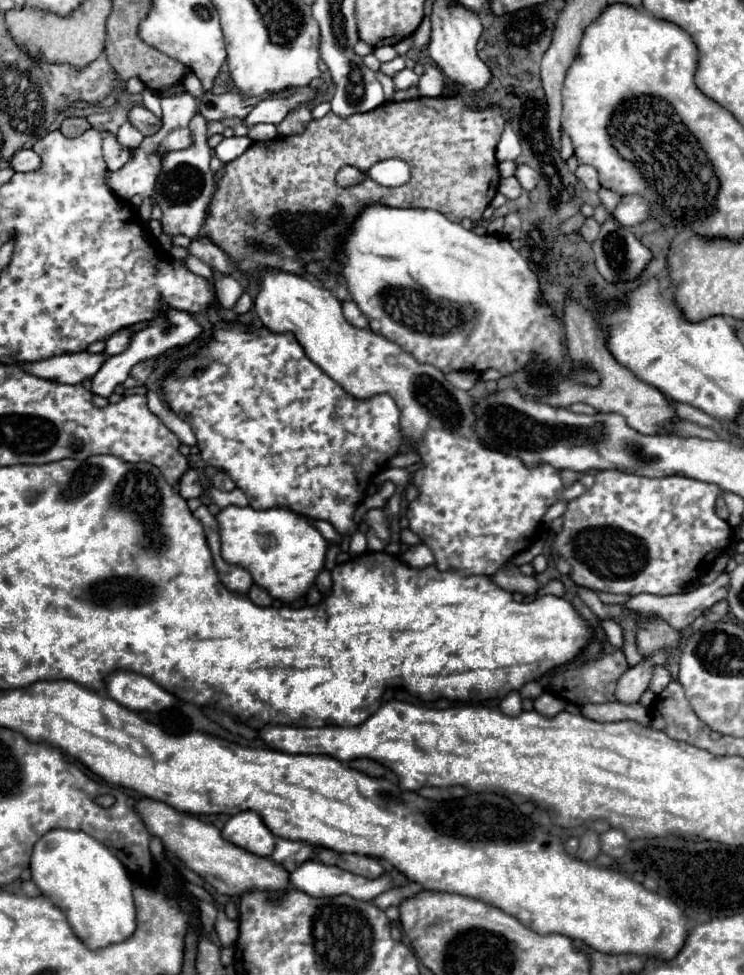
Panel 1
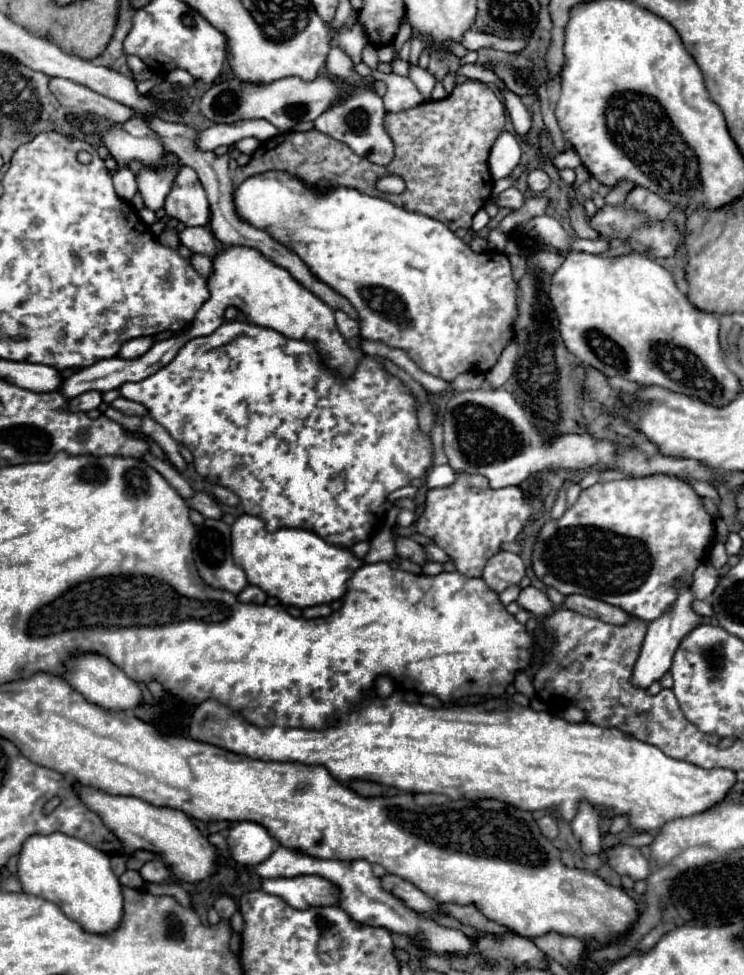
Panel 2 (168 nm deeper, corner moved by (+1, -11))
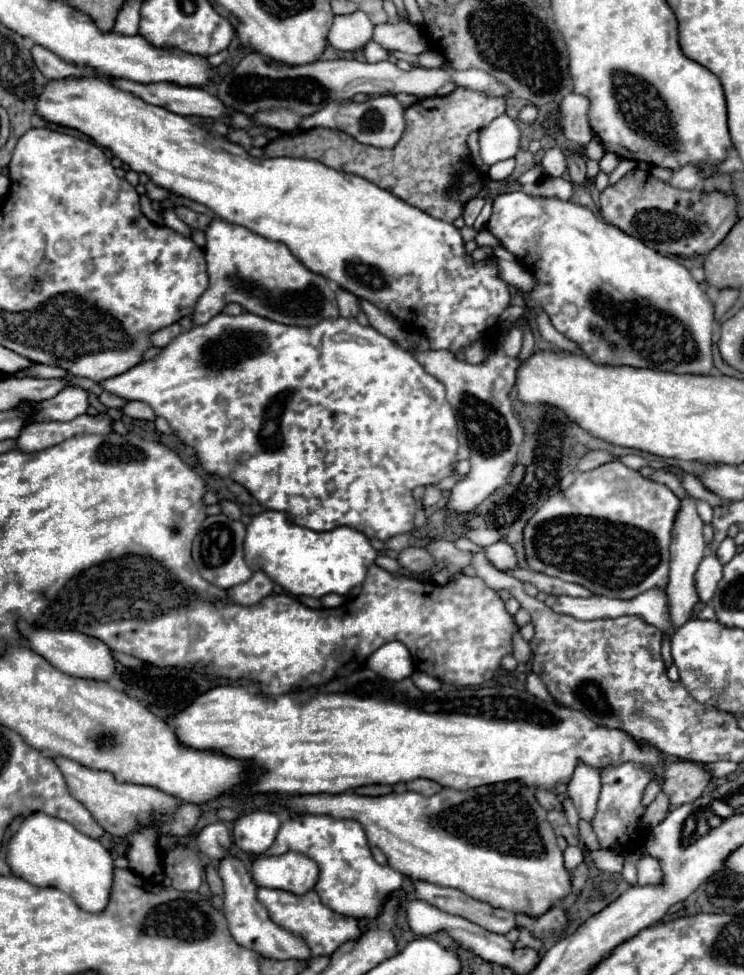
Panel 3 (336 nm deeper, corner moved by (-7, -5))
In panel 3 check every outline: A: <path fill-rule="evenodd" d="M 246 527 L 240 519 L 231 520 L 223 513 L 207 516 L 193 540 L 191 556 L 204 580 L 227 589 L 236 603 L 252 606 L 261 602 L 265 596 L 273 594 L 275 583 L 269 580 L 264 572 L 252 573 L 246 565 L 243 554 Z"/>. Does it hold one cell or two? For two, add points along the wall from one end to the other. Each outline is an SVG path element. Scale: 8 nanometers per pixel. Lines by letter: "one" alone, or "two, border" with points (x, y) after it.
A: two, border (253, 573), (247, 580), (237, 583), (228, 590)

